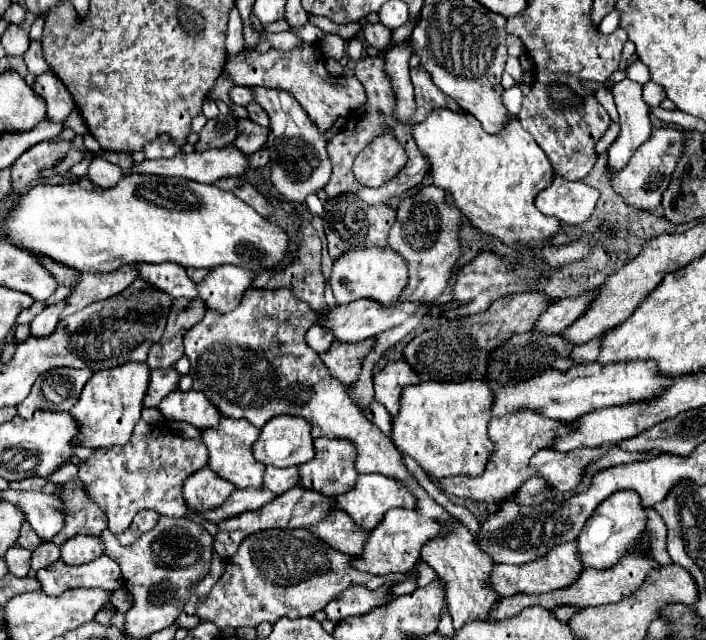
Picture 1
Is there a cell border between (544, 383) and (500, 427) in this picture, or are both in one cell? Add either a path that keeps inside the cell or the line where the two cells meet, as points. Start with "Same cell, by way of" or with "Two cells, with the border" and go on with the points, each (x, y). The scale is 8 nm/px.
Two cells, with the border (492, 417), (501, 417), (518, 412), (521, 408), (530, 408), (532, 411), (538, 412), (538, 415), (548, 416), (550, 419), (575, 422)

